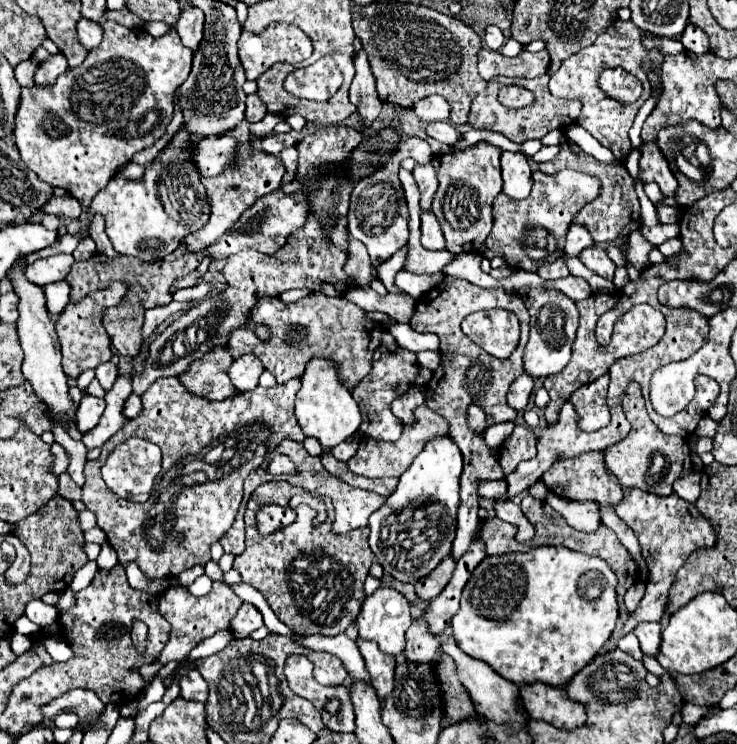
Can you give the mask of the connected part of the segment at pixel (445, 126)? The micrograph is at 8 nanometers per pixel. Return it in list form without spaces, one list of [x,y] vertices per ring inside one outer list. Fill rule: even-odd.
[[[444,121],[442,123],[430,123],[430,125],[426,125],[426,133],[430,137],[442,141],[442,143],[448,143],[448,145],[454,145],[454,143],[458,143],[462,139],[462,133],[456,131],[450,123],[444,123]]]

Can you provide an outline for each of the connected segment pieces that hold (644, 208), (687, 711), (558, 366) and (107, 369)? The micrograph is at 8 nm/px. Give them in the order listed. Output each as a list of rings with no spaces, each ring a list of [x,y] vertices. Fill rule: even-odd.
[[[638,183],[636,193],[638,193],[638,197],[640,197],[642,224],[648,227],[662,225],[660,219],[658,219],[658,213],[656,213],[654,203],[652,203],[652,201],[650,201],[650,199],[644,195],[644,191],[642,191],[642,183]]]
[[[686,703],[684,707],[682,707],[682,721],[684,723],[688,723],[688,725],[694,725],[694,723],[698,723],[704,715],[706,715],[706,707],[698,707],[698,705],[690,705],[690,703]]]
[[[528,289],[518,293],[530,311],[530,339],[524,349],[524,371],[536,379],[560,373],[570,359],[570,349],[578,327],[578,309],[572,299],[560,291]]]
[[[106,361],[106,363],[102,363],[102,365],[96,367],[96,379],[104,387],[104,391],[108,391],[112,387],[112,383],[116,381],[116,375],[118,375],[118,369],[110,361]]]

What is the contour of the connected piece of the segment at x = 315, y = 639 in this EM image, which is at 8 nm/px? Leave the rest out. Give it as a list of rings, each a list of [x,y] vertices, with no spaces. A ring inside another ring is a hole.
[[[340,633],[336,637],[324,637],[324,635],[300,635],[300,637],[294,637],[294,643],[302,645],[302,647],[308,647],[308,649],[314,649],[314,651],[328,651],[332,655],[336,655],[348,675],[352,679],[360,679],[360,681],[370,681],[366,669],[364,669],[364,659],[358,651],[358,645],[356,641],[352,641],[346,633]]]

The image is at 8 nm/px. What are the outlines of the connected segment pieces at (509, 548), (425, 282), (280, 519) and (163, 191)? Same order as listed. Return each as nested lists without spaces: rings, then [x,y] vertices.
[[[498,517],[484,519],[480,525],[480,541],[486,545],[486,555],[496,556],[500,553],[524,552],[524,544],[515,539],[516,527],[504,523]]]
[[[402,269],[396,275],[396,285],[410,296],[419,299],[424,293],[430,291],[430,287],[440,285],[444,281],[444,277],[448,277],[448,275],[442,271],[432,273],[432,275],[416,275],[416,273]]]
[[[264,505],[264,507],[258,511],[256,519],[258,519],[258,529],[260,529],[260,533],[262,533],[262,535],[268,535],[268,533],[272,533],[274,529],[280,529],[280,527],[292,523],[292,521],[296,519],[296,513],[294,513],[292,509],[282,509],[282,507],[278,507],[278,505]]]
[[[184,129],[178,131],[172,143],[156,157],[152,167],[146,169],[142,181],[126,181],[126,185],[120,185],[120,177],[114,177],[88,205],[91,219],[94,215],[106,219],[106,233],[120,255],[132,255],[154,263],[180,247],[188,233],[198,231],[208,221],[210,205],[200,183],[200,173],[190,161],[188,145],[188,133]]]

